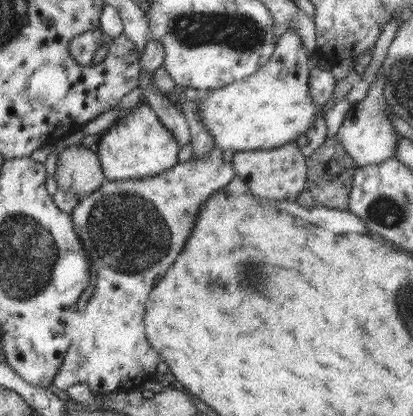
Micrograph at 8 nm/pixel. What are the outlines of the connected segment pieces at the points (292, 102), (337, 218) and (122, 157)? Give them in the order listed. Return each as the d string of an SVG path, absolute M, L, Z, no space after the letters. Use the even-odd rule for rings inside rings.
M290 26L286 33L279 36L272 57L254 74L228 86L194 95L199 102L200 122L211 132L215 146L223 152L268 150L294 143L314 125L322 109L314 102L309 91L309 69L310 58L306 55L306 48L295 28Z
M275 201L275 207L278 210L292 214L292 216L298 216L298 218L302 218L306 222L312 222L314 226L326 228L326 230L334 234L369 234L362 219L347 210L326 208L320 204L317 207L308 208L300 206L296 201Z
M142 102L126 113L100 135L98 158L106 180L121 181L153 177L172 168L178 162L181 146L164 127L148 104Z

